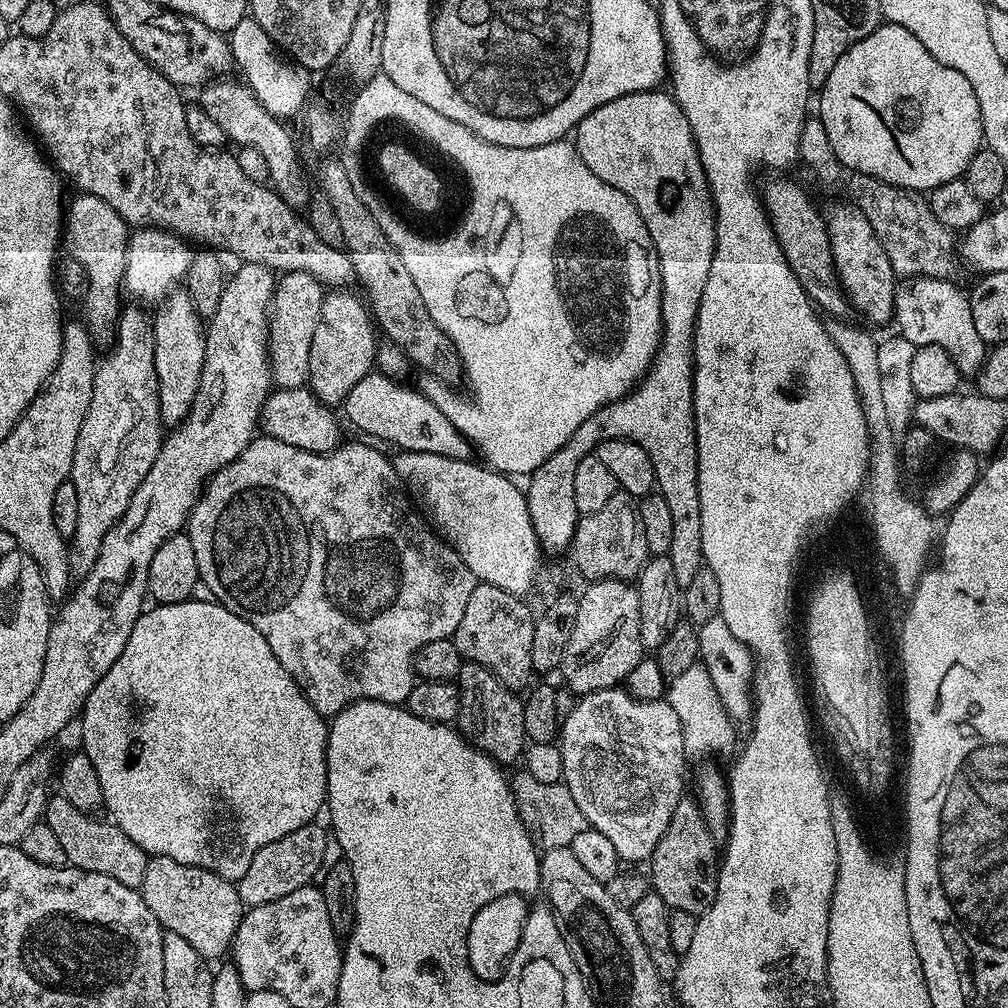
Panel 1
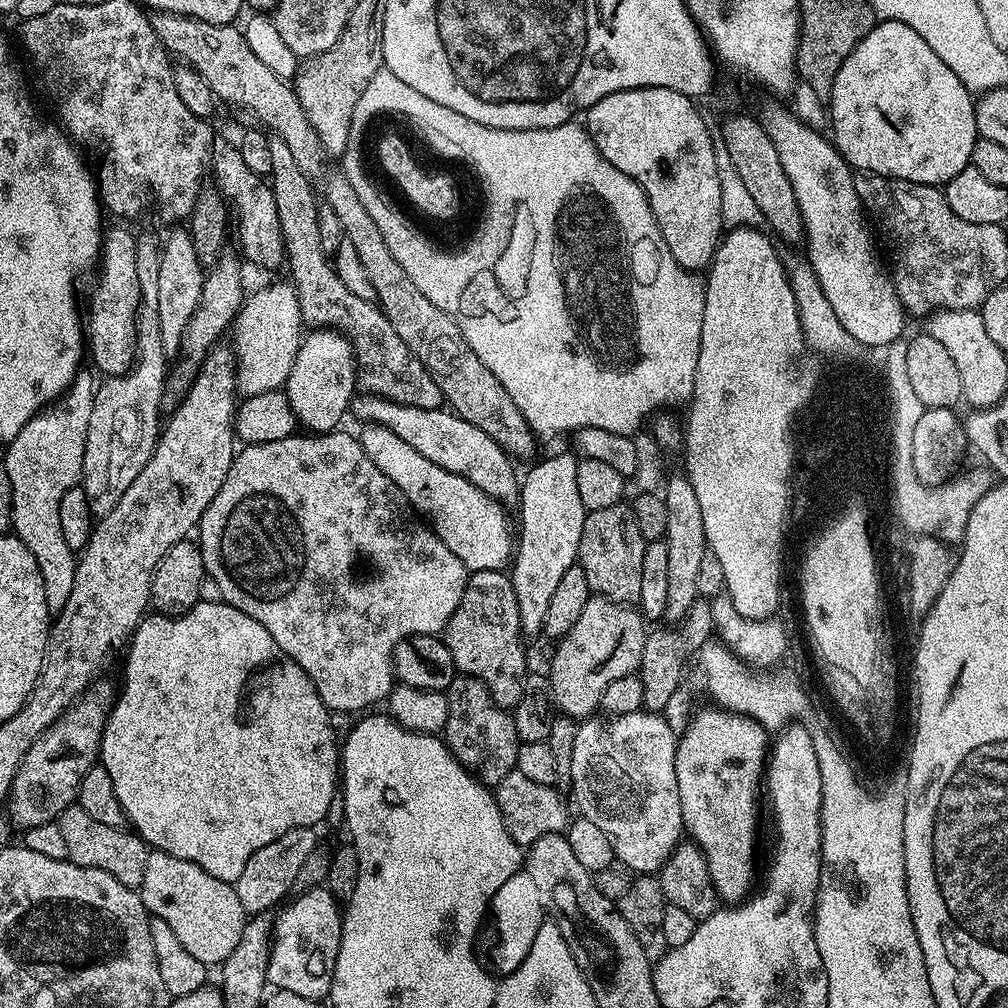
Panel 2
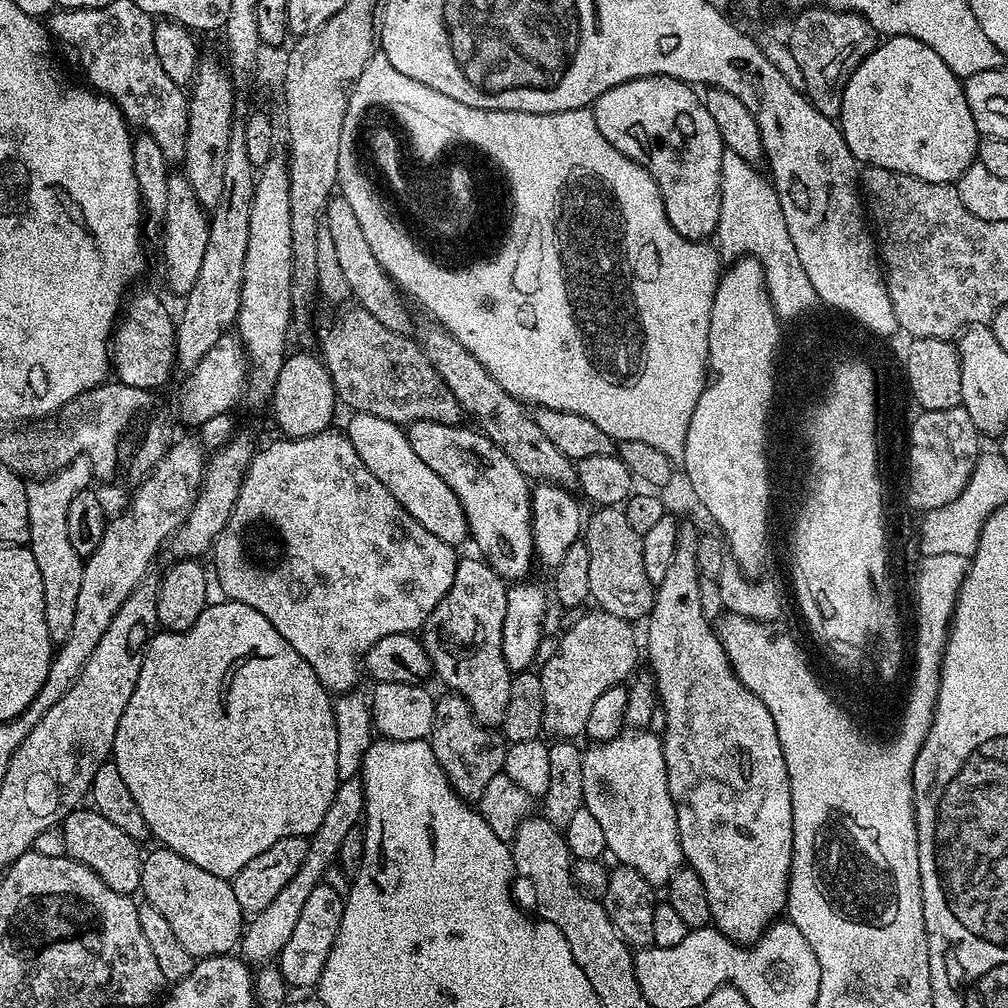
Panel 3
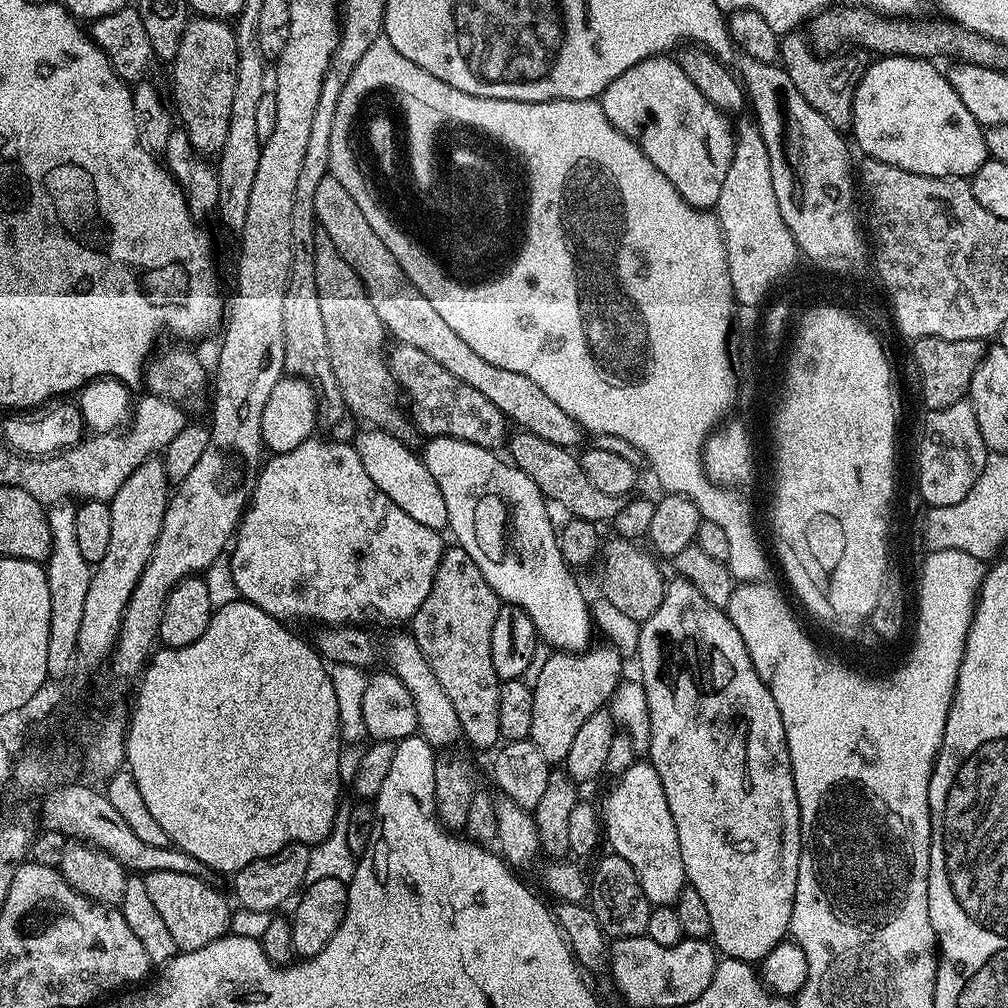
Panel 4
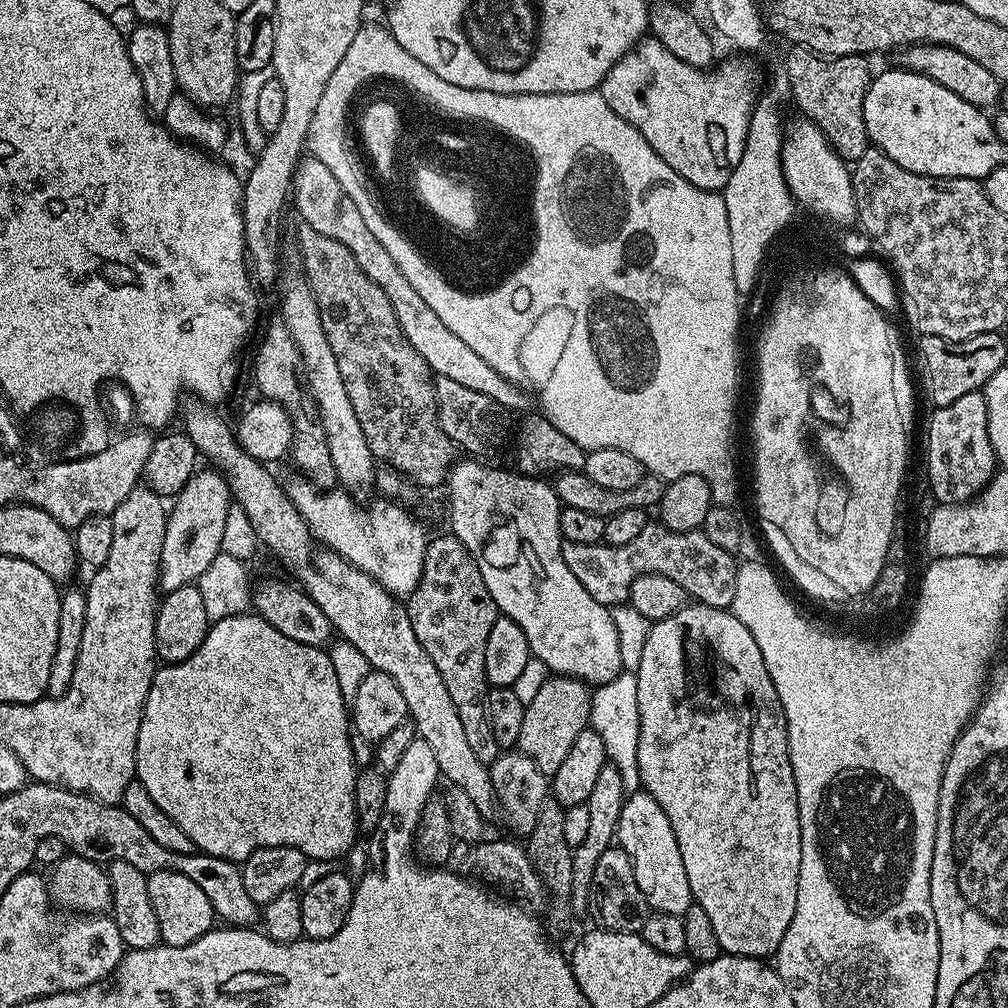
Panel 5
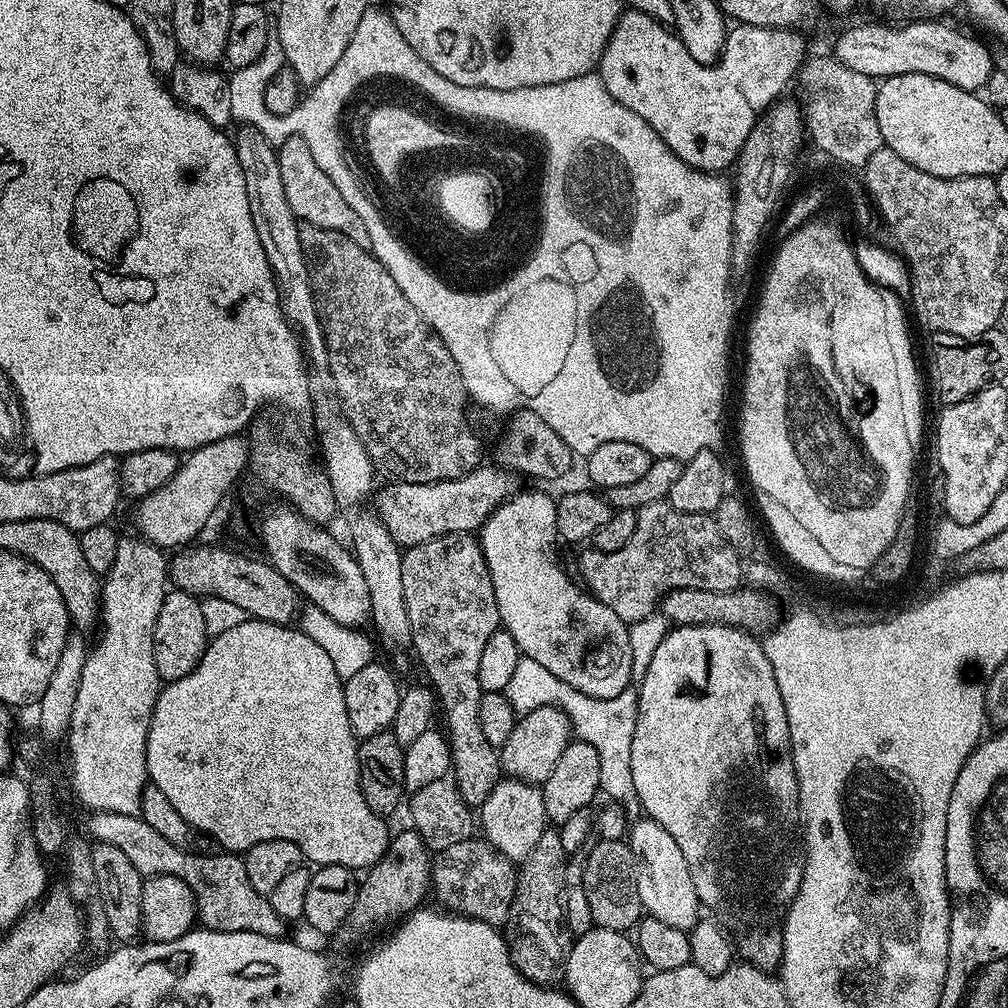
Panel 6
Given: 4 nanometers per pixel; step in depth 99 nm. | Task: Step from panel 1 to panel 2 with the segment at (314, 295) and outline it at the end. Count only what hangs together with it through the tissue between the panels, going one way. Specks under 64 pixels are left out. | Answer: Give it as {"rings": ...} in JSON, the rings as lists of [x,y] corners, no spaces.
{"rings":[[[284,282],[260,288],[253,296],[251,293],[236,316],[235,330],[230,344],[236,358],[237,393],[246,397],[283,389],[290,374],[290,366],[294,366],[300,341],[306,332],[296,287],[291,282]]]}

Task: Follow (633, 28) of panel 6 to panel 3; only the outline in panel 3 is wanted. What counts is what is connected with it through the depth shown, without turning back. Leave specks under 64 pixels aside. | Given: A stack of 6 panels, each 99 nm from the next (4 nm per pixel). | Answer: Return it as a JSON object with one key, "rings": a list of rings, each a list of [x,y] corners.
{"rings":[[[643,76],[606,90],[606,94],[602,94],[591,105],[590,111],[594,122],[598,122],[598,130],[602,130],[602,138],[606,138],[614,150],[622,150],[626,158],[638,162],[652,175],[674,230],[688,240],[707,241],[718,226],[722,154],[726,149],[722,134],[718,134],[714,118],[710,118],[706,106],[702,106],[697,89],[669,76]]]}

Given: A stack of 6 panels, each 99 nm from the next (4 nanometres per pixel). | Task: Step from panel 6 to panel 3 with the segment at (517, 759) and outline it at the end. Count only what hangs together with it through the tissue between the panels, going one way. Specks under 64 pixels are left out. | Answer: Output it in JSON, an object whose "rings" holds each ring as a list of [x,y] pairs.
{"rings":[[[591,610],[580,616],[564,632],[564,637],[555,645],[550,662],[539,669],[542,682],[542,714],[544,732],[552,738],[580,738],[584,736],[584,727],[594,707],[594,701],[610,686],[624,684],[637,671],[636,632],[631,623],[609,612]]]}

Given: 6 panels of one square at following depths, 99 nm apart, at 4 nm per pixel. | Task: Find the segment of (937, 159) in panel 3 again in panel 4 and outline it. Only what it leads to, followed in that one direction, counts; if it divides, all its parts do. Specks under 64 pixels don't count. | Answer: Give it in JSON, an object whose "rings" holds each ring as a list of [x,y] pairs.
{"rings":[[[881,56],[873,61],[865,67],[856,83],[852,107],[850,136],[854,144],[856,139],[863,155],[923,176],[973,176],[989,159],[984,134],[974,114],[970,114],[970,110],[966,110],[949,89],[947,75],[932,76],[931,70],[924,68],[925,61],[918,56]]]}

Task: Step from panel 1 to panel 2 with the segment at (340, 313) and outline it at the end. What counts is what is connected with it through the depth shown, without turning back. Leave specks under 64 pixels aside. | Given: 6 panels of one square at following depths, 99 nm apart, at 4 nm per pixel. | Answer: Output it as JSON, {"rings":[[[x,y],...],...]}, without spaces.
{"rings":[[[317,328],[309,331],[300,341],[300,349],[294,358],[294,366],[290,366],[288,380],[282,389],[288,396],[290,406],[296,414],[296,419],[304,424],[309,433],[319,434],[330,432],[341,427],[344,415],[349,415],[352,401],[358,392],[356,382],[356,358],[352,350],[352,343],[347,336],[330,328]]]}

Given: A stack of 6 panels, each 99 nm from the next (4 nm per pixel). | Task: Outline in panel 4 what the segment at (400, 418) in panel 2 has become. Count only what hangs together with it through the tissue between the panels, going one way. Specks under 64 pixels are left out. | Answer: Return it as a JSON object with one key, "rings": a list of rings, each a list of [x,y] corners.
{"rings":[[[433,436],[427,443],[424,452],[422,451],[422,459],[426,470],[430,470],[430,474],[434,474],[434,478],[442,490],[442,498],[446,502],[448,528],[450,532],[456,535],[455,543],[462,550],[466,550],[466,554],[470,554],[470,558],[474,558],[474,562],[478,562],[478,570],[482,570],[482,578],[486,578],[486,582],[490,582],[490,586],[496,591],[496,595],[500,597],[504,604],[513,604],[522,610],[526,610],[526,614],[530,614],[530,622],[534,622],[537,637],[547,644],[549,649],[566,652],[584,651],[593,643],[592,634],[594,635],[594,623],[589,612],[588,596],[586,592],[580,589],[579,582],[572,577],[575,575],[570,571],[568,565],[564,563],[557,529],[555,527],[552,529],[552,520],[548,517],[549,505],[546,503],[543,494],[538,490],[538,486],[534,486],[534,482],[530,482],[530,478],[526,478],[526,474],[522,474],[522,470],[516,467],[515,464],[507,459],[504,459],[505,461],[499,460],[496,457],[499,455],[491,448],[483,448],[474,442],[462,442],[458,438],[450,438],[449,436]]]}

